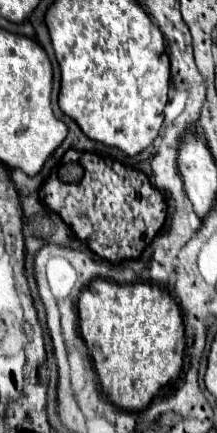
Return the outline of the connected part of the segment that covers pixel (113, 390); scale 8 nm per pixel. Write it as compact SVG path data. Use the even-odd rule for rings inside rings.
M108 278L92 280L78 300L80 332L94 360L102 394L128 412L144 410L152 398L178 380L184 364L182 310L166 288L150 282L118 284Z

